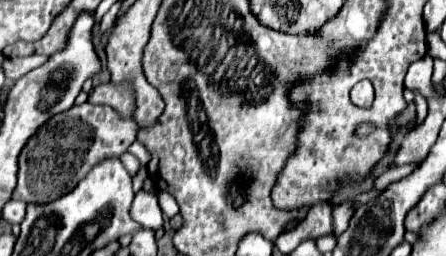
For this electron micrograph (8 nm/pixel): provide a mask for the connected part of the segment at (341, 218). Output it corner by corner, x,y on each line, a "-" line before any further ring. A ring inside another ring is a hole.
351,201
339,203
339,205
333,207
333,231
335,231
337,235
341,235
341,233
349,227
349,219
351,219
353,213
355,213
353,207
355,207
355,203
351,203

